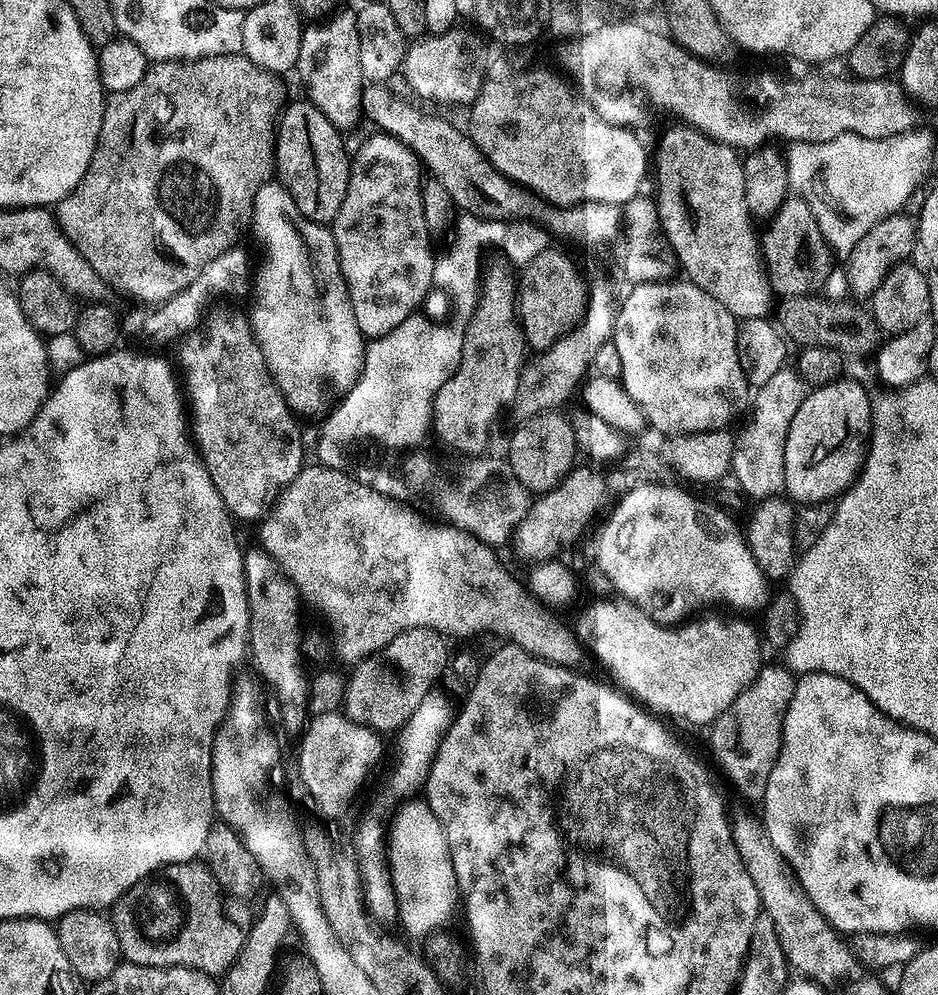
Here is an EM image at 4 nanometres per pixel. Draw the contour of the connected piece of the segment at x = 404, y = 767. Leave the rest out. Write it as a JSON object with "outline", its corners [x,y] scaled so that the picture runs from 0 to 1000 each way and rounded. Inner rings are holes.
{"outline":[[[462,693],[446,706],[446,714],[437,718],[437,722],[424,734],[422,744],[422,761],[418,764],[418,773],[414,776],[414,793],[409,800],[401,804],[392,812],[392,817],[384,824],[380,832],[380,862],[377,869],[384,876],[384,890],[387,909],[393,922],[402,930],[421,930],[424,925],[422,915],[422,899],[418,889],[418,873],[414,871],[414,849],[412,847],[412,824],[409,826],[409,811],[414,804],[434,805],[442,801],[451,793],[458,778],[458,770],[465,765],[467,750],[477,739],[479,730],[484,723],[484,708],[478,705],[478,699],[470,693]],[[426,740],[426,741],[425,741]],[[414,803],[414,804],[413,804]]]}

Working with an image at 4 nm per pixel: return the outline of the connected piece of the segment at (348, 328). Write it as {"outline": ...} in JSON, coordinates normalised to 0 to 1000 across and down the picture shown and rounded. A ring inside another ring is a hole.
{"outline":[[[287,183],[277,188],[271,199],[267,233],[273,236],[273,241],[277,244],[278,251],[281,252],[281,258],[278,259],[277,266],[274,269],[272,266],[271,269],[273,282],[269,285],[269,314],[267,313],[269,335],[279,352],[279,360],[284,364],[286,374],[290,377],[291,384],[293,384],[301,400],[311,409],[311,413],[316,415],[317,419],[341,417],[341,419],[344,419],[353,414],[359,403],[378,388],[380,381],[384,379],[384,374],[388,371],[388,351],[390,349],[390,340],[382,332],[382,324],[377,324],[377,312],[373,308],[373,295],[369,291],[369,283],[365,279],[362,260],[358,254],[358,244],[354,238],[353,228],[337,225],[330,219],[323,217],[318,211],[313,199],[309,199],[309,195],[305,192],[303,186],[297,183]]]}

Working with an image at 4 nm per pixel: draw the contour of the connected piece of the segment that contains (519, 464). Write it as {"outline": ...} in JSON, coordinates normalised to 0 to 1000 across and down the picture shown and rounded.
{"outline":[[[590,412],[566,418],[564,422],[551,425],[550,435],[542,442],[539,465],[546,471],[548,480],[552,480],[564,495],[579,496],[593,490],[615,465],[616,451],[609,421],[597,416]]]}

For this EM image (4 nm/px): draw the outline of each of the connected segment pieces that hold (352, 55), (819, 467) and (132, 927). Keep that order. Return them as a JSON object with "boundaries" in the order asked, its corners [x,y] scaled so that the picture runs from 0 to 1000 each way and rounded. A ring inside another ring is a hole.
{"boundaries":[[[[361,11],[338,28],[330,26],[323,29],[321,49],[318,52],[316,68],[324,72],[324,84],[328,87],[327,99],[357,129],[370,131],[386,121],[386,94],[390,81],[386,74],[386,61],[382,50],[382,26],[380,12]]],[[[897,380],[887,386],[867,389],[851,410],[838,436],[835,493],[853,509],[887,505],[899,498],[917,477],[929,437],[930,398],[915,383]]],[[[209,864],[179,868],[163,876],[134,898],[124,904],[117,914],[122,939],[126,939],[129,962],[135,968],[161,973],[206,973],[221,981],[235,983],[254,963],[271,926],[271,917],[261,906],[253,905],[236,893],[222,869]]]]}

